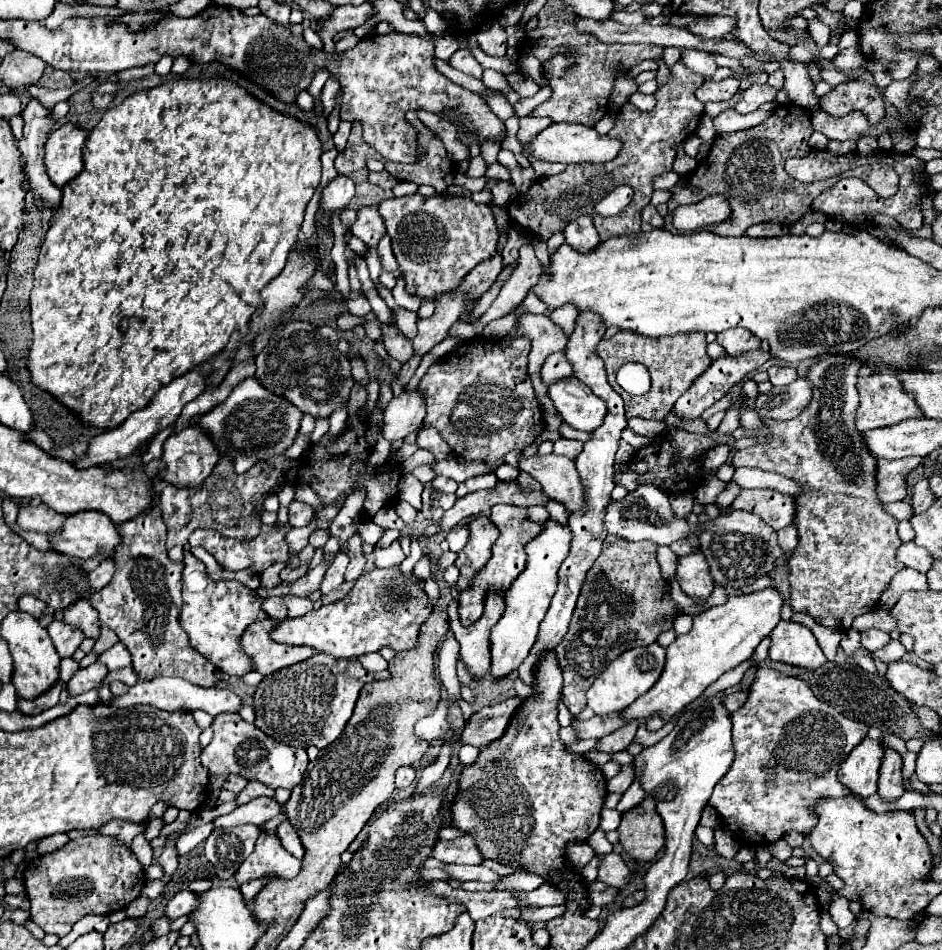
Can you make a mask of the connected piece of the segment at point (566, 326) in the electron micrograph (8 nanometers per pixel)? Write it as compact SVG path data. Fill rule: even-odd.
M563 306L563 310L557 310L551 314L551 320L565 332L565 336L573 332L575 318L577 318L577 312L573 310L573 306Z

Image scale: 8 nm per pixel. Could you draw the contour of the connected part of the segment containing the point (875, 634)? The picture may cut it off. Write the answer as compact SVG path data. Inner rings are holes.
M871 628L871 630L867 630L867 632L861 634L861 644L863 644L867 650L871 650L871 652L881 650L883 646L887 646L889 640L891 640L889 634L883 632L883 630L877 630L877 628Z

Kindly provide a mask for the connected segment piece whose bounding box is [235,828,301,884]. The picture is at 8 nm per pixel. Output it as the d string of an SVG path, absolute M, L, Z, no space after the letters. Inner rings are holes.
M261 828L255 850L249 858L245 858L235 874L237 882L243 884L261 876L277 876L277 878L293 878L301 870L301 860L293 858L277 838L275 832L267 832Z

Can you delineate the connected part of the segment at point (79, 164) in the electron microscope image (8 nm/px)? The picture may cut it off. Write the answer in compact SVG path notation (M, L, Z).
M67 122L45 140L45 170L59 188L83 170L83 146L87 136L85 130Z

